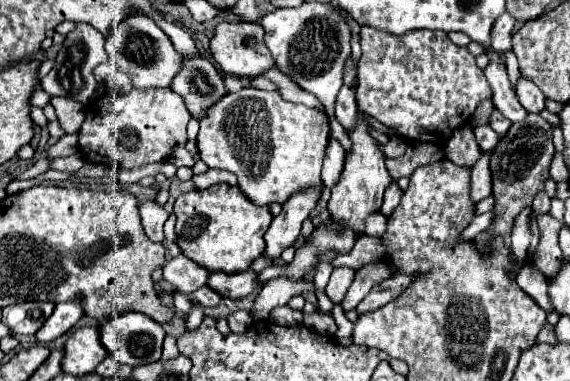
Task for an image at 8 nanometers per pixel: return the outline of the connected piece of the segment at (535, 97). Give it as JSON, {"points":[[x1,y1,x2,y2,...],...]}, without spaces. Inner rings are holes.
{"points":[[520,79,518,85,516,85,516,93,518,93,518,101,522,103,522,107,528,111,528,113,540,113,544,111,544,95,542,91,532,85,532,81,528,79]]}

